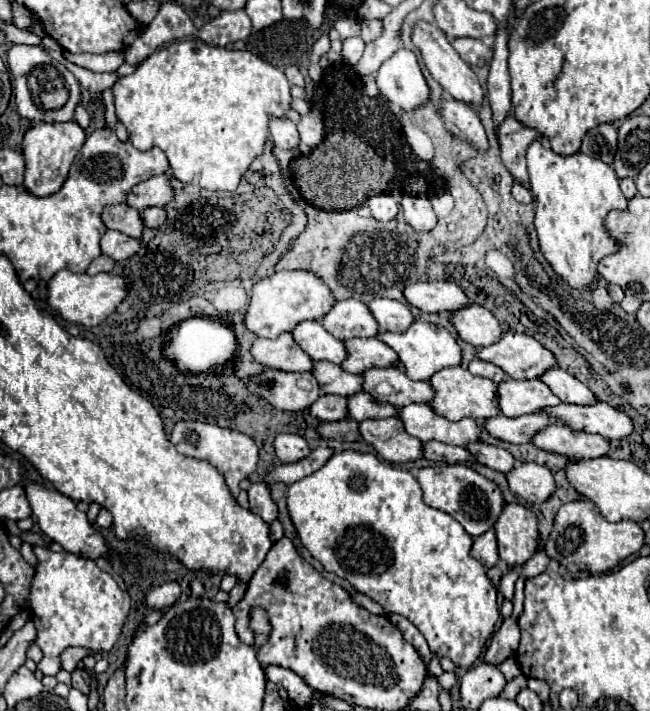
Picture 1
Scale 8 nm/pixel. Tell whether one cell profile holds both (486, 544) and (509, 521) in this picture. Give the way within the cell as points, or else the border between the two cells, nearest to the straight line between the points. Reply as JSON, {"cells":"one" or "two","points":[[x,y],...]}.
{"cells":"two","points":[[493,529],[496,533],[500,562]]}

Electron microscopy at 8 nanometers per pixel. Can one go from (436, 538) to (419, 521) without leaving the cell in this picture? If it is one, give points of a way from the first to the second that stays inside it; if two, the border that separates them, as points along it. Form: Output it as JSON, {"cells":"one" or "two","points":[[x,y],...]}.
{"cells":"one","points":[[430,528]]}

